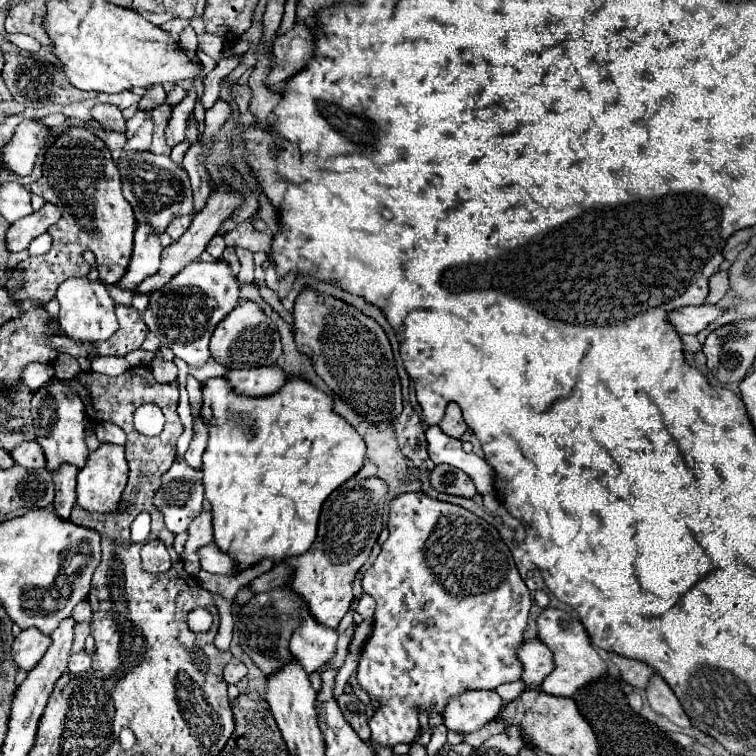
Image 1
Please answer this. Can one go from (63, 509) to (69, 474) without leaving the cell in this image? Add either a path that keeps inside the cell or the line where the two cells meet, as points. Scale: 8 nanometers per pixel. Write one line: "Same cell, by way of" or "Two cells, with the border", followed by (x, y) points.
Same cell, by way of (66, 492)

